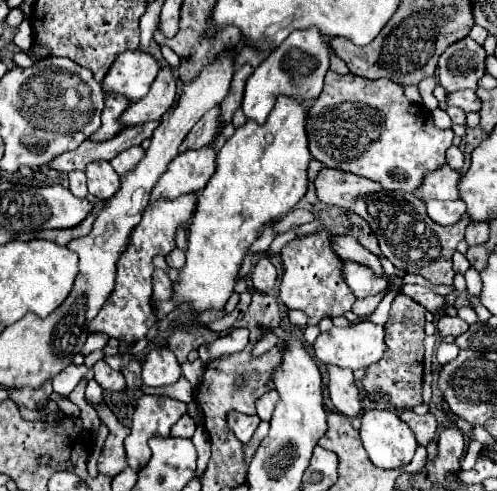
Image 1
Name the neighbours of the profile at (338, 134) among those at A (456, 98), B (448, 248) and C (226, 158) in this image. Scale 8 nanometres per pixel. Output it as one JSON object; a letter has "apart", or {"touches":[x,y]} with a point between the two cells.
{"A":"apart","B":{"touches":[370,179]},"C":{"touches":[305,131]}}

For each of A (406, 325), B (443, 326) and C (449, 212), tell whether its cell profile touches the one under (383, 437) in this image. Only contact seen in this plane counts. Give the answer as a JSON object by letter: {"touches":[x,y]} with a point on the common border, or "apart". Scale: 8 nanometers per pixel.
{"A":{"touches":[384,409]},"B":"apart","C":"apart"}

